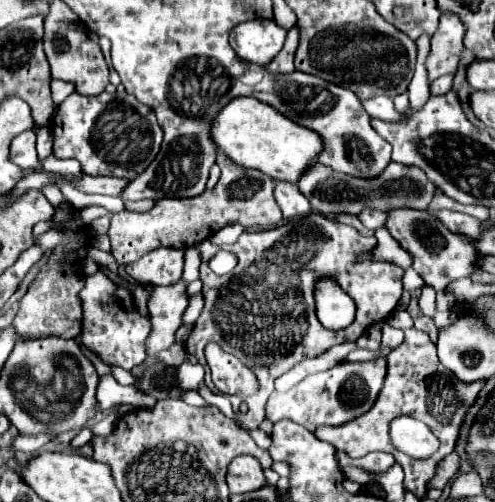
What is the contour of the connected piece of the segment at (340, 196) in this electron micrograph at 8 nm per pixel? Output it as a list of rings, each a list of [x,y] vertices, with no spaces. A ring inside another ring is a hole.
[[[317,162],[315,166],[307,168],[303,178],[299,180],[299,190],[309,198],[313,210],[325,216],[337,216],[341,212],[357,216],[367,204],[375,210],[389,210],[389,208],[399,208],[399,206],[427,208],[433,196],[439,192],[435,190],[435,184],[423,174],[423,170],[419,170],[417,166],[403,166],[397,162],[391,162],[385,168],[385,172],[373,182],[335,172],[329,166],[323,166]]]

